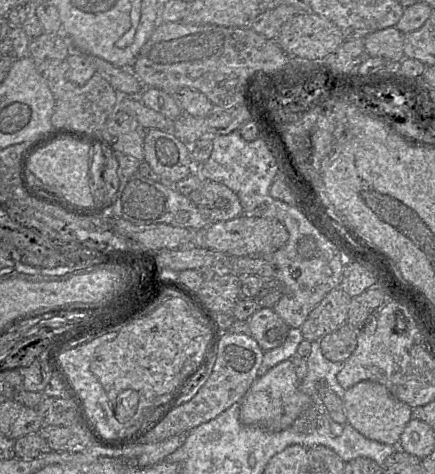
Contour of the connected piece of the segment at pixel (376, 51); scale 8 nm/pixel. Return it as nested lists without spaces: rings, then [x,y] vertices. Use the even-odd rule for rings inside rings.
[[[396,27],[375,31],[364,37],[369,57],[382,57],[391,63],[400,63],[404,58],[403,36]]]

